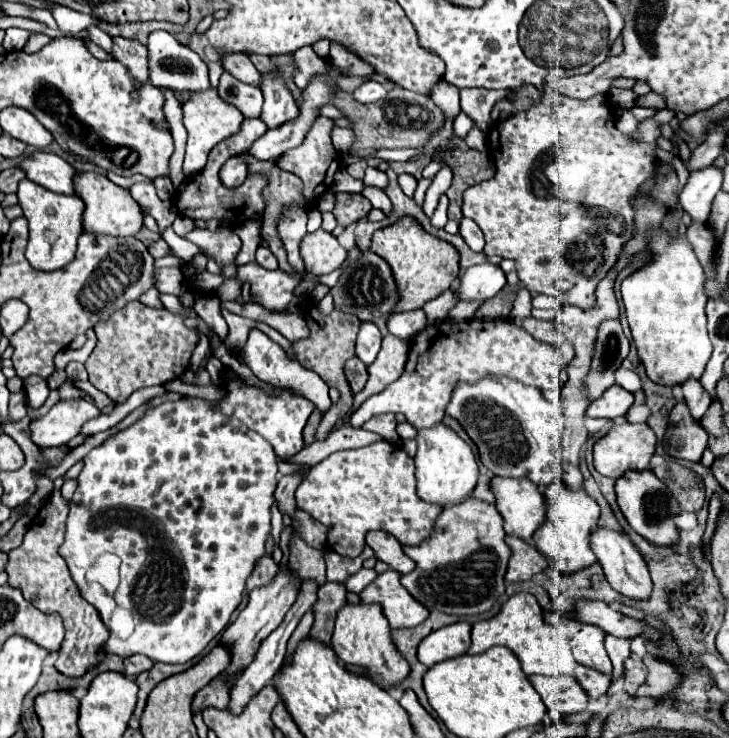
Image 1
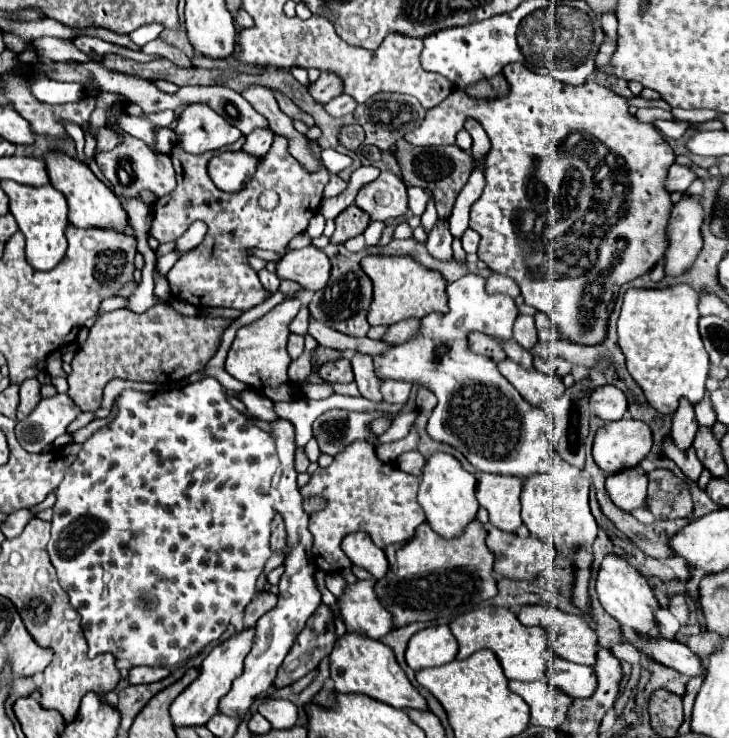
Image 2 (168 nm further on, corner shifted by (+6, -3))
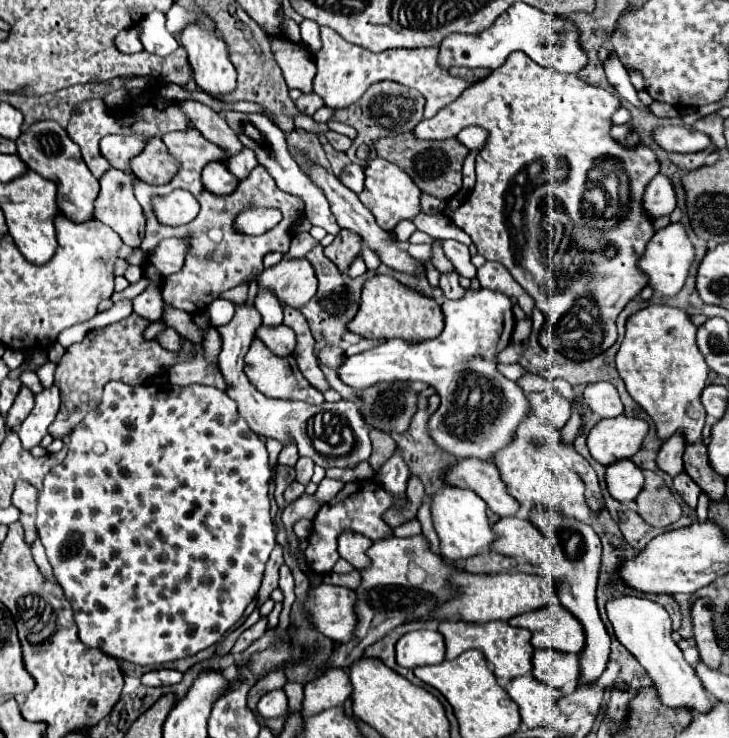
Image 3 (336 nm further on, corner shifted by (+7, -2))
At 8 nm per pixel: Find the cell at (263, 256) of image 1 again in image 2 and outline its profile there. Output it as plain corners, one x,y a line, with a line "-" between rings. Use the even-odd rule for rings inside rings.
260,271
258,273
260,275
260,279
262,279
262,285
264,285
264,289
270,293
270,295
274,295
276,291
278,291
278,285
280,285
280,279
274,275
274,273
270,273
270,271

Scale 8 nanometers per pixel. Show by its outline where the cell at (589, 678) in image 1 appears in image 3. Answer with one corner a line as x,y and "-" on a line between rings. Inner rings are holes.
537,648
533,654
533,676
561,692
571,692
579,684
581,676
579,656

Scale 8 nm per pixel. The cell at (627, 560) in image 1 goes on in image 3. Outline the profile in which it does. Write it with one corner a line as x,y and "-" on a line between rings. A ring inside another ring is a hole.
617,596
609,598
605,604
609,622
613,624
617,640
639,660
639,664
647,670
647,674
653,678
655,690
659,692
665,706
671,708
693,708
699,712
707,712
711,708
711,702
707,700
707,692
701,686
701,680
697,678
691,664
685,662
681,648
671,638
671,618
667,610
647,598
637,596

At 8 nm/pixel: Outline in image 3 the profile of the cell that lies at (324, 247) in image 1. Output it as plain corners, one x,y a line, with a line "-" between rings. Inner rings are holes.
283,258
259,276
259,286
273,290
279,302
301,308
317,292
317,274
313,274
307,258

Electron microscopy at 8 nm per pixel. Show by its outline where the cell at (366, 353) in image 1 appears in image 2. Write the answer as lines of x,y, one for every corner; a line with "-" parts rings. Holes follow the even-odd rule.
354,353
352,367
354,367
356,385
362,393
362,397
366,397
374,403
382,403
384,399
382,399
382,393
380,393
380,383
378,383
378,379
374,379
374,367
370,367
370,355

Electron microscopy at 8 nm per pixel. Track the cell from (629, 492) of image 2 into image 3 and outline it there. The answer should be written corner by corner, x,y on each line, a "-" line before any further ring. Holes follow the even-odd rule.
619,460
607,466
607,490
619,502
631,502
643,490
643,472
631,460

